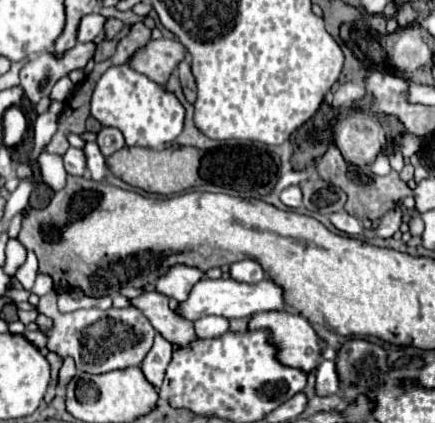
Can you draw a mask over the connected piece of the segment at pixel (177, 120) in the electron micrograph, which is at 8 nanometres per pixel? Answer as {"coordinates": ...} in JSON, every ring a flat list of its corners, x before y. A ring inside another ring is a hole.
{"coordinates":[[129,65,111,67,101,75,93,91,91,115,103,127,115,127,123,131,127,145,147,149,165,149,181,135,185,127,185,109,177,95,151,81,143,73,137,73]]}

